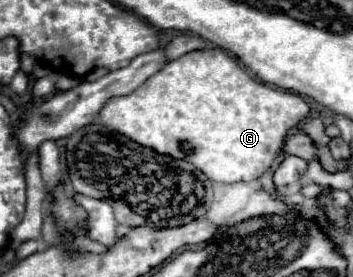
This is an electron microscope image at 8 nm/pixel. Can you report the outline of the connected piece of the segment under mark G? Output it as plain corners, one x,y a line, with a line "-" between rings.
204,49
186,53
170,61
162,71
152,75
136,91
124,97
112,97
100,109
98,119
102,125
146,145
162,155
174,159
186,159
196,169
202,169
210,181
216,183
238,183
254,181
266,173
282,149
288,131
298,127
308,117
306,101
290,91
280,91
256,81
248,71
222,49

